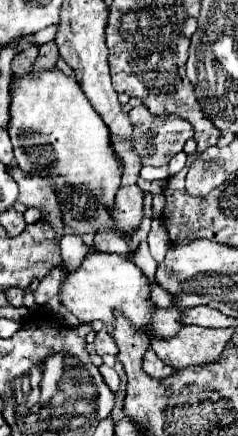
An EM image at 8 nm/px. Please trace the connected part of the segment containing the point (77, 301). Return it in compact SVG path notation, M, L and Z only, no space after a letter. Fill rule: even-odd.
M89 251L83 259L83 263L65 277L61 285L61 303L81 321L81 323L93 323L103 321L105 325L113 325L113 309L119 309L135 329L147 329L157 337L175 337L175 331L181 329L181 311L177 305L171 309L159 309L151 301L151 281L143 275L143 271L125 259L123 255L115 253L101 253L101 251Z

